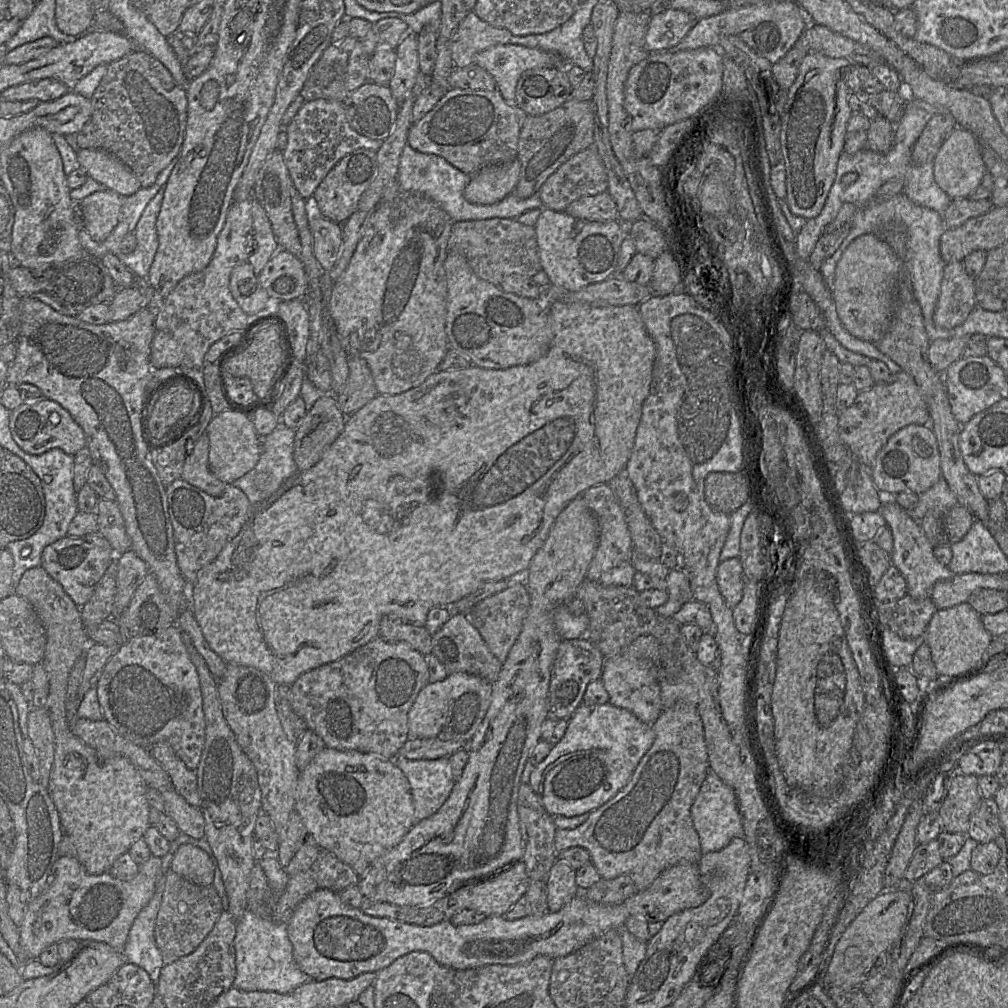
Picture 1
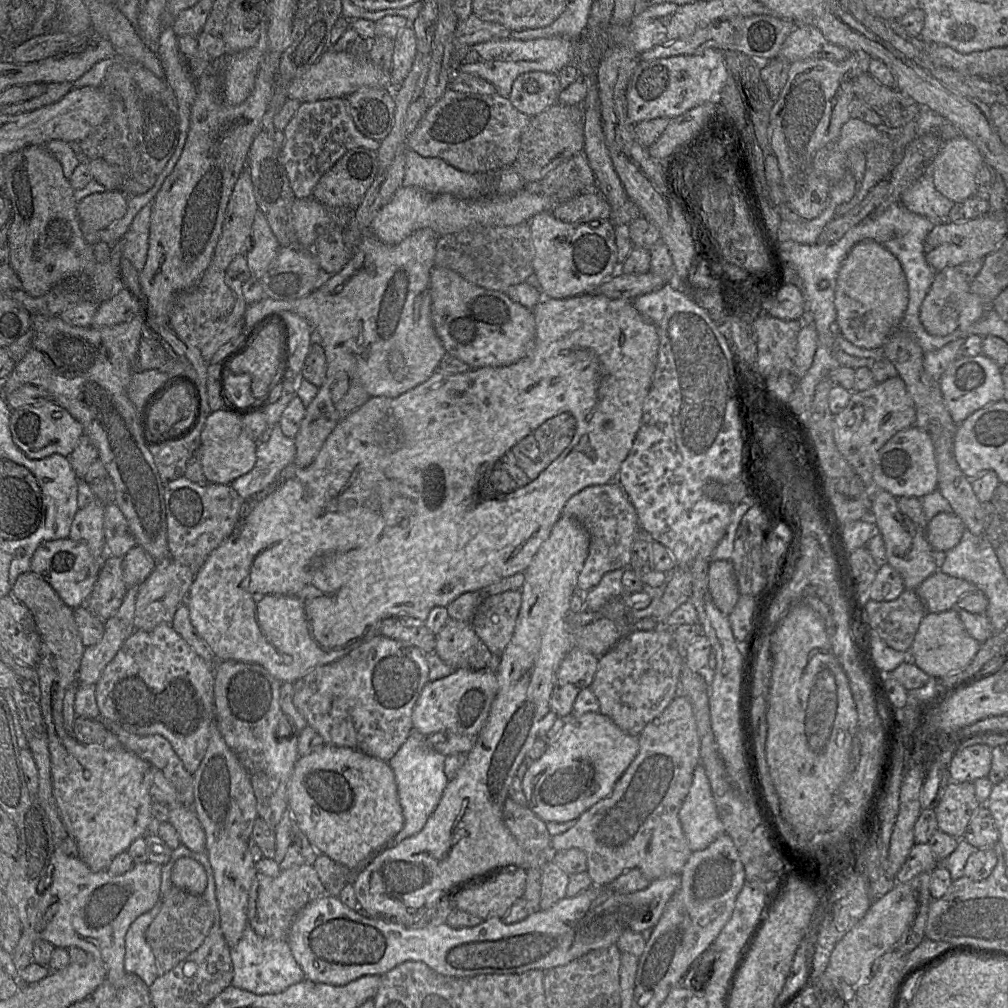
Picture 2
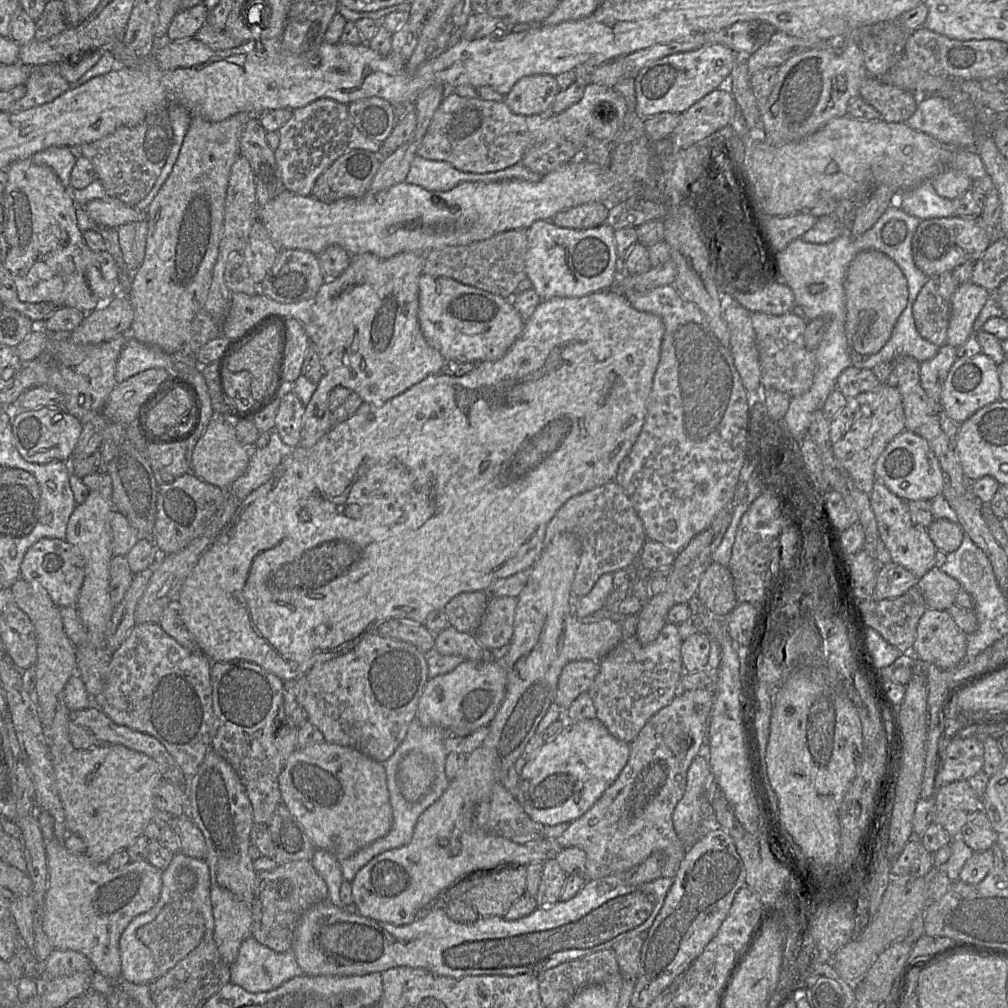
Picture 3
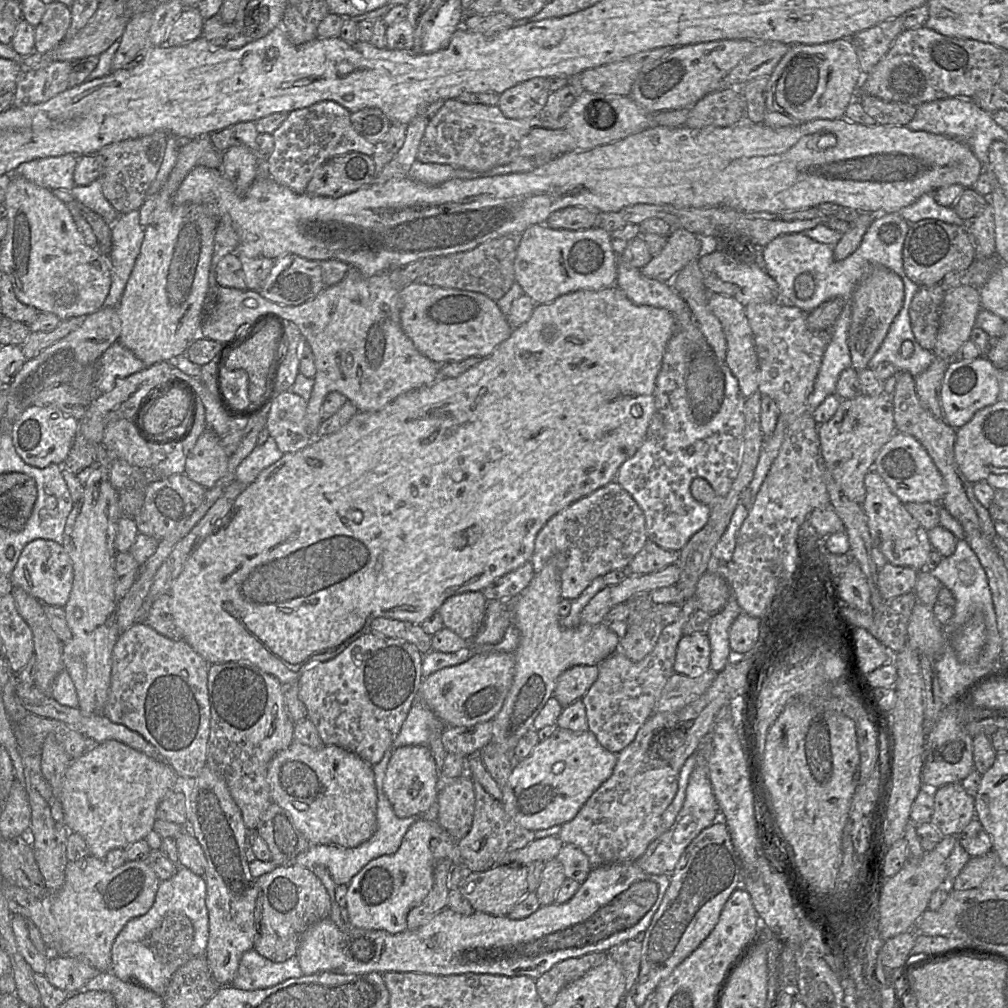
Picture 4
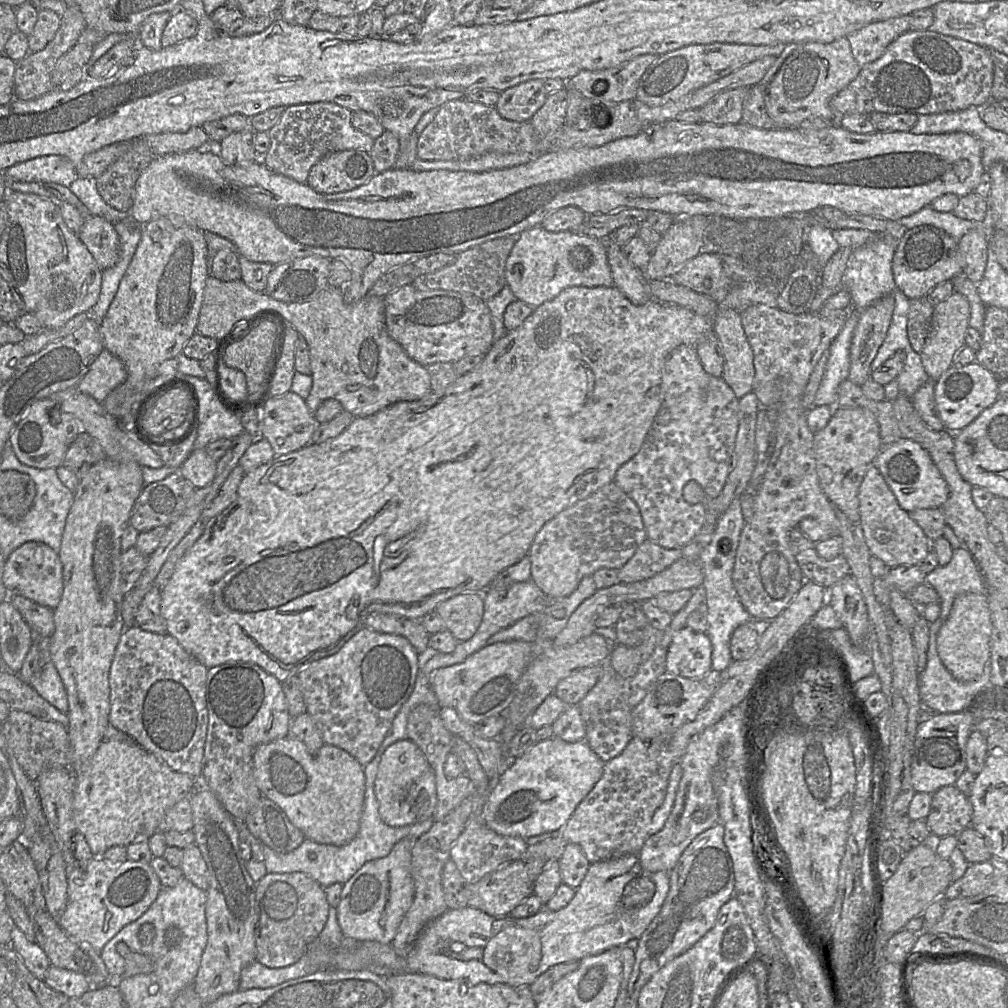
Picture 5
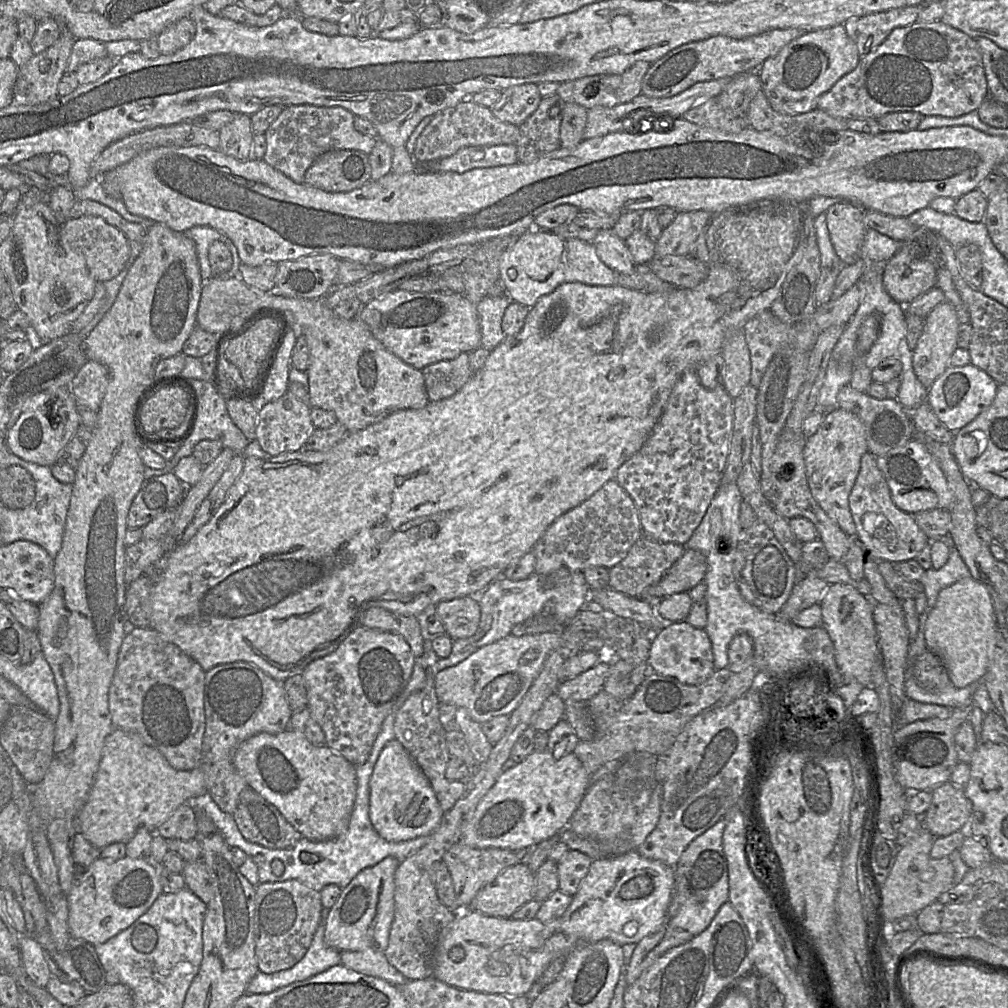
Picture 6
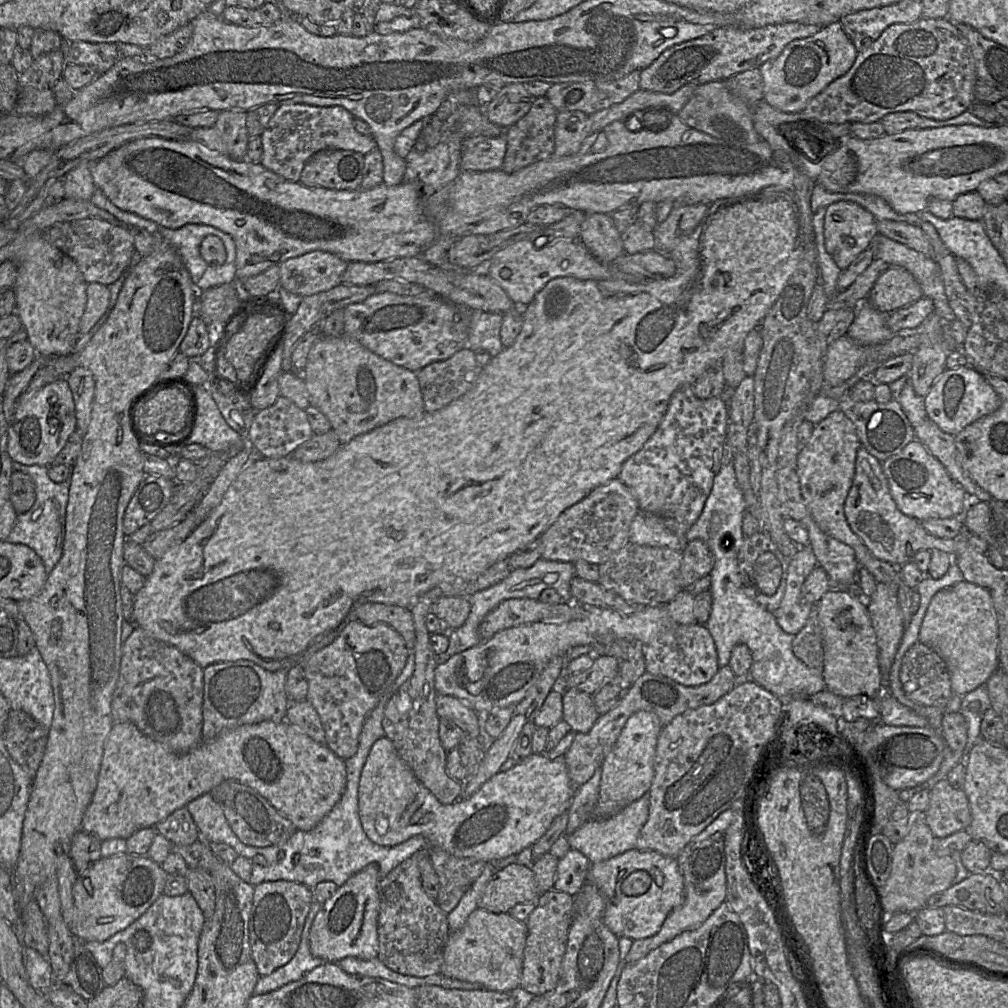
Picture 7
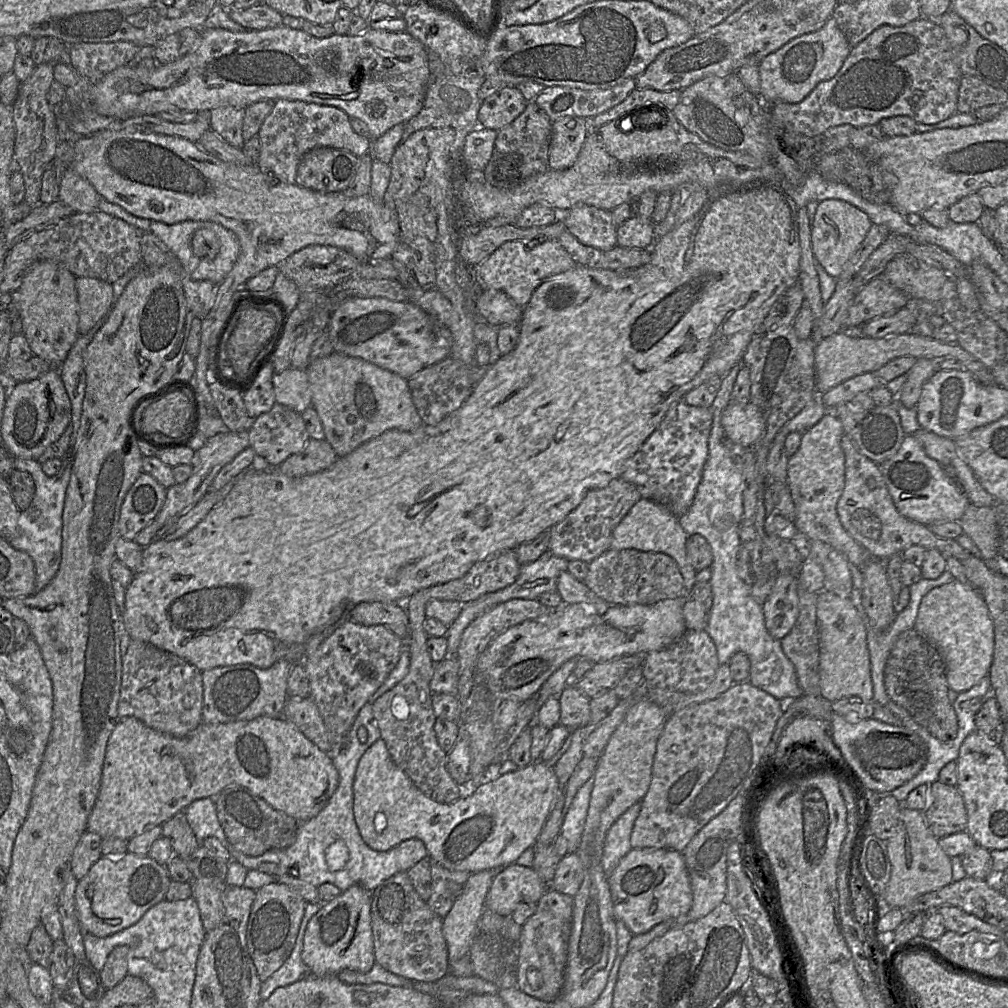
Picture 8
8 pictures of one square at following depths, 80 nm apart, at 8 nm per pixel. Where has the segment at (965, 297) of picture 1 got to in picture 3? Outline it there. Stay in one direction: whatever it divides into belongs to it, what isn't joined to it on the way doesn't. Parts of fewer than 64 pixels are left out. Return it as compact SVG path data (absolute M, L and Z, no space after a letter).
M943 272L928 279L913 304L917 331L936 346L946 344L951 300L958 286L952 272Z

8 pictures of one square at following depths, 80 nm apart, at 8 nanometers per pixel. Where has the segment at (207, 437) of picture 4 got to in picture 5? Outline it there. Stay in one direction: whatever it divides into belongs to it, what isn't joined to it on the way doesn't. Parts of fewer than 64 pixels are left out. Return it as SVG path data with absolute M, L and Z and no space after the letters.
M205 449L192 450L188 458L179 468L179 473L194 487L208 486L216 473L217 461L213 460Z

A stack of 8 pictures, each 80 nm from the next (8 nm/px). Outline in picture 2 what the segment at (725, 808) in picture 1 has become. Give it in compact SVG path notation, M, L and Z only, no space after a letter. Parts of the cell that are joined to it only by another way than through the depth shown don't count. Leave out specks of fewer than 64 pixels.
M701 763L694 769L689 793L679 811L679 820L692 852L707 848L725 832Z

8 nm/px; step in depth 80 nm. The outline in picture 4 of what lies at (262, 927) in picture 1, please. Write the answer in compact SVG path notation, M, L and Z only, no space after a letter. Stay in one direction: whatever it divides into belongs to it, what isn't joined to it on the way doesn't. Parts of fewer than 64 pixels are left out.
M253 948L243 954L231 985L241 990L253 991L269 988L303 975L297 956L285 962L275 963L261 956Z

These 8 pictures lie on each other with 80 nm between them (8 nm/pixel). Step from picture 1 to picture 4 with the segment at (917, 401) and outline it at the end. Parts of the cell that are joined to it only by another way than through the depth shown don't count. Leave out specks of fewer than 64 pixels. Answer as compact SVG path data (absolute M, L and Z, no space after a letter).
M884 392L877 396L862 395L841 400L836 413L830 420L819 425L817 432L820 440L820 455L825 468L831 473L847 498L862 505L866 495L865 476L873 468L882 447L896 433L892 395Z

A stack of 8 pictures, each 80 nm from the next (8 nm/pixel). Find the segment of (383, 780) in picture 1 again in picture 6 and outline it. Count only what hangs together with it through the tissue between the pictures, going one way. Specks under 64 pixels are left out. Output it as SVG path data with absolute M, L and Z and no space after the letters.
M290 728L278 734L259 733L238 746L233 764L247 787L274 805L303 837L311 841L327 841L347 831L357 792L356 766L326 745L313 745Z

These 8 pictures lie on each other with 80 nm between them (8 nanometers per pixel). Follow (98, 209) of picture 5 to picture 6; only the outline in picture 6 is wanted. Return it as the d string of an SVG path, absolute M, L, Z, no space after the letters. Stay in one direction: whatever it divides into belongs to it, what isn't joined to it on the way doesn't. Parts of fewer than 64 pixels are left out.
M93 175L85 186L75 189L75 198L79 200L92 200L101 203L102 205L117 212L125 220L140 223L148 229L153 222L142 216L130 213L121 199L115 199L107 194L102 187L100 178L101 177L98 175Z

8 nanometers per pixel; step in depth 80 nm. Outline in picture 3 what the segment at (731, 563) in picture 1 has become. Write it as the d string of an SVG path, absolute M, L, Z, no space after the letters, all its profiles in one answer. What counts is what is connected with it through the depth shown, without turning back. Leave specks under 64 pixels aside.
M711 563L700 580L696 602L719 616L728 616L733 611L738 600L728 566Z

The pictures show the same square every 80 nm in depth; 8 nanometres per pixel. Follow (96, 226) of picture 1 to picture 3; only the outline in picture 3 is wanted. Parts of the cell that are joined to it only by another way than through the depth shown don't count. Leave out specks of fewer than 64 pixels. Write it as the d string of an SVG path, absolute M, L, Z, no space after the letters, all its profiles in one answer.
M106 196L103 199L94 199L84 205L89 217L99 226L117 228L125 223L136 222L145 212L139 212L120 200Z

